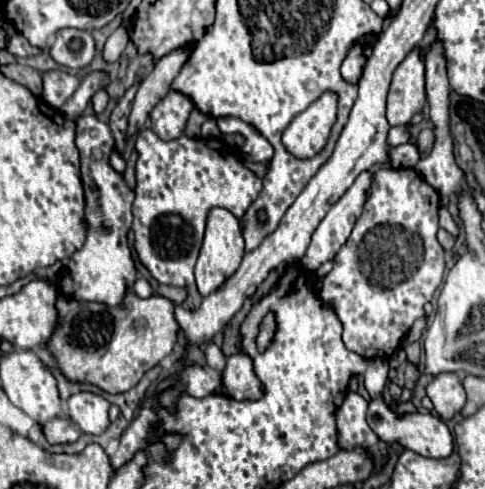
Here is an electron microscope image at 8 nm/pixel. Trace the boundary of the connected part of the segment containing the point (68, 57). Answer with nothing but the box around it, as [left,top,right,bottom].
[51,29,95,69]

